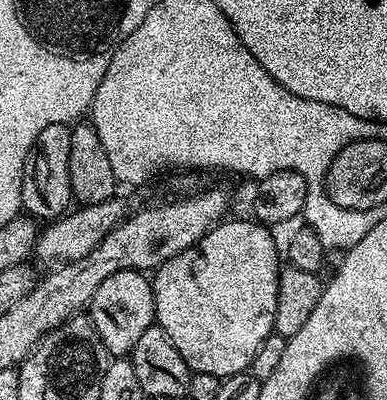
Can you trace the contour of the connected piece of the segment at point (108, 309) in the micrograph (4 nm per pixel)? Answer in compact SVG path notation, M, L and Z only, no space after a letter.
M123 270L114 272L114 276L106 276L106 280L98 284L98 292L94 292L86 314L109 355L131 355L142 332L156 322L156 301L149 275L138 270Z

